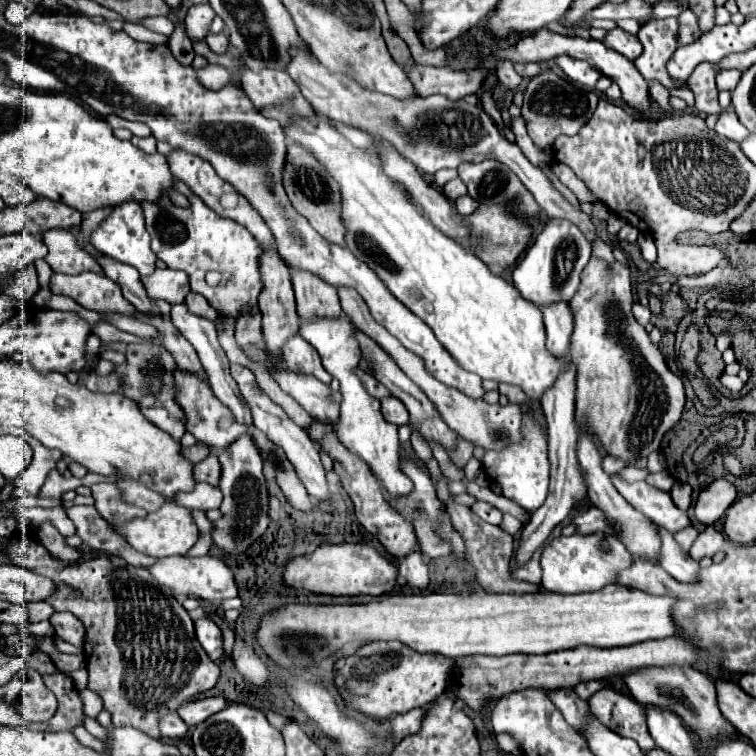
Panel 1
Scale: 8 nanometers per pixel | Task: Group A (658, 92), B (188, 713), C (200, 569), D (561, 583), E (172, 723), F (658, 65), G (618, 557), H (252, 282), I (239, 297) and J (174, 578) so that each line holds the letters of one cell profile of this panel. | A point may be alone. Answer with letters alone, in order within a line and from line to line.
A
B
C J
D G
E
F
H I

